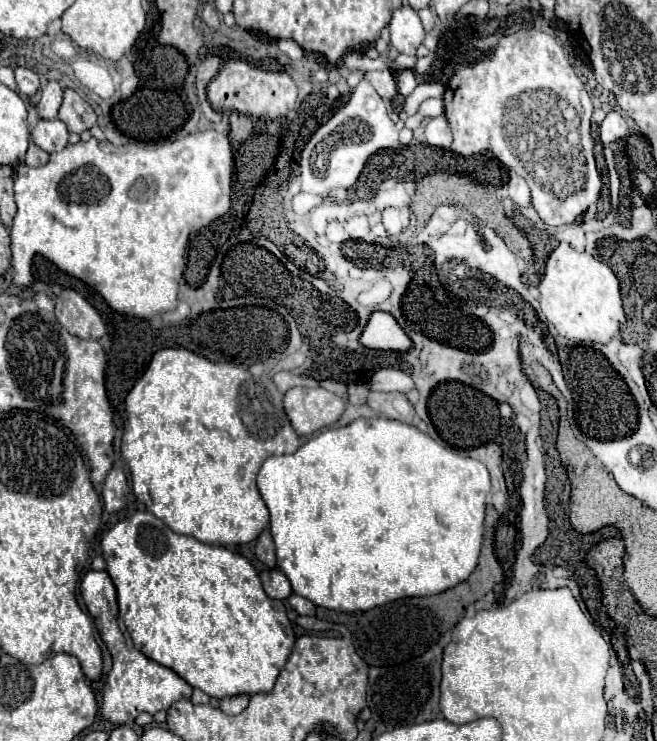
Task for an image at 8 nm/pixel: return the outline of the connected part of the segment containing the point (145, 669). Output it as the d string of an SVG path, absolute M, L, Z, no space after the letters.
M90 570L80 584L80 594L84 598L84 604L96 624L100 638L104 640L108 652L112 654L113 667L106 678L106 694L102 700L102 716L110 720L112 724L128 724L134 722L134 718L142 712L156 714L160 710L168 710L178 700L188 700L192 696L192 686L180 678L174 670L160 666L158 662L146 658L142 652L138 652L132 646L130 634L126 630L126 624L122 622L118 614L116 604L116 588L108 576L108 572L94 572Z

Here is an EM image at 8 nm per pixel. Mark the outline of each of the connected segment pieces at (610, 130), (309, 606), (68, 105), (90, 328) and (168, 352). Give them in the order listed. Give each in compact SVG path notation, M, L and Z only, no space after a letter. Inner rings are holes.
M610 112L602 124L600 124L600 140L604 146L616 142L616 140L628 137L626 120L618 112Z
M292 594L292 596L288 598L288 602L290 602L290 606L292 606L300 616L314 616L316 606L314 606L310 600L306 600L306 598L302 598L302 596Z
M70 88L64 90L64 102L60 106L58 118L68 126L70 132L76 132L76 134L90 130L96 124L96 114L92 106Z
M64 288L62 294L56 296L56 320L72 336L84 340L98 340L106 332L106 324L94 306L72 288Z
M162 348L152 356L152 362L148 366L148 370L144 372L144 376L134 384L134 388L130 390L130 394L126 396L126 428L124 428L124 436L122 436L122 456L130 468L132 474L132 490L136 494L136 498L140 502L146 504L146 508L158 516L168 528L172 528L176 534L184 534L190 538L200 540L202 544L214 544L214 546L240 546L240 544L248 544L252 540L258 538L258 534L268 528L270 516L268 516L268 508L264 504L264 500L260 498L260 492L256 488L256 474L260 470L260 466L264 464L266 458L270 456L278 456L278 454L294 454L300 448L300 438L294 432L294 428L290 426L290 420L284 412L284 404L282 404L284 396L278 392L276 384L262 376L262 378L254 378L250 372L228 364L228 362L210 362L208 358L202 358L190 350L184 348Z

